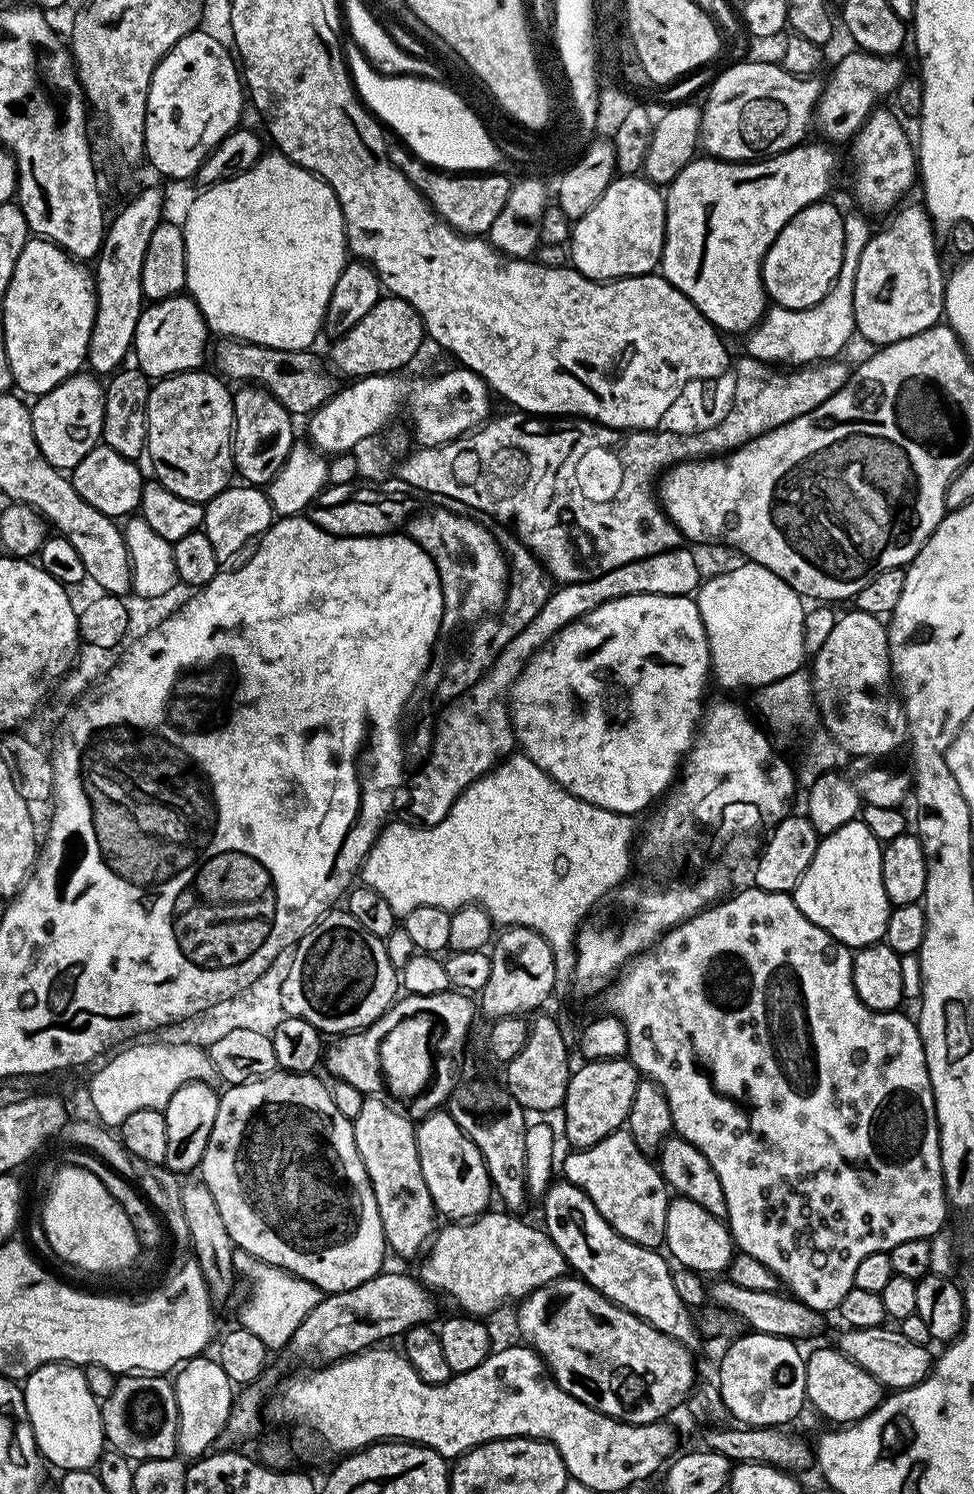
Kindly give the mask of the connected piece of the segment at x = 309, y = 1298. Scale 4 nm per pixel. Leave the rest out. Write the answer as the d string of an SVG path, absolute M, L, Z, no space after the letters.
M239 1250L234 1254L234 1266L241 1277L248 1279L248 1301L240 1312L239 1327L258 1334L269 1350L291 1345L294 1330L302 1326L302 1318L318 1306L321 1291L310 1282L292 1276L284 1268L273 1268L271 1264L254 1258L248 1252Z

